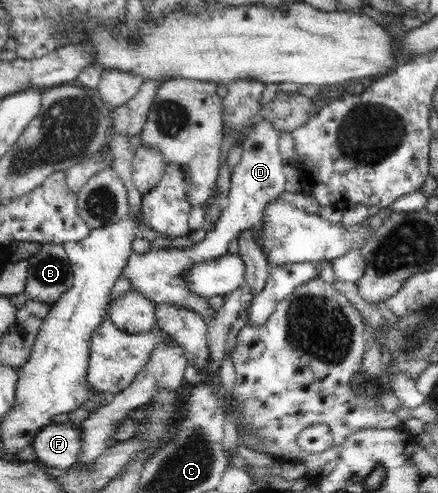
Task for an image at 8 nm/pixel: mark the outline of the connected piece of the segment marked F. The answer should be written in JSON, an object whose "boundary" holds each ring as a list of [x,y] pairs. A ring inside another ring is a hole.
{"boundary":[[[69,421],[45,425],[33,441],[36,458],[57,469],[71,469],[80,454],[82,438],[79,427]]]}

